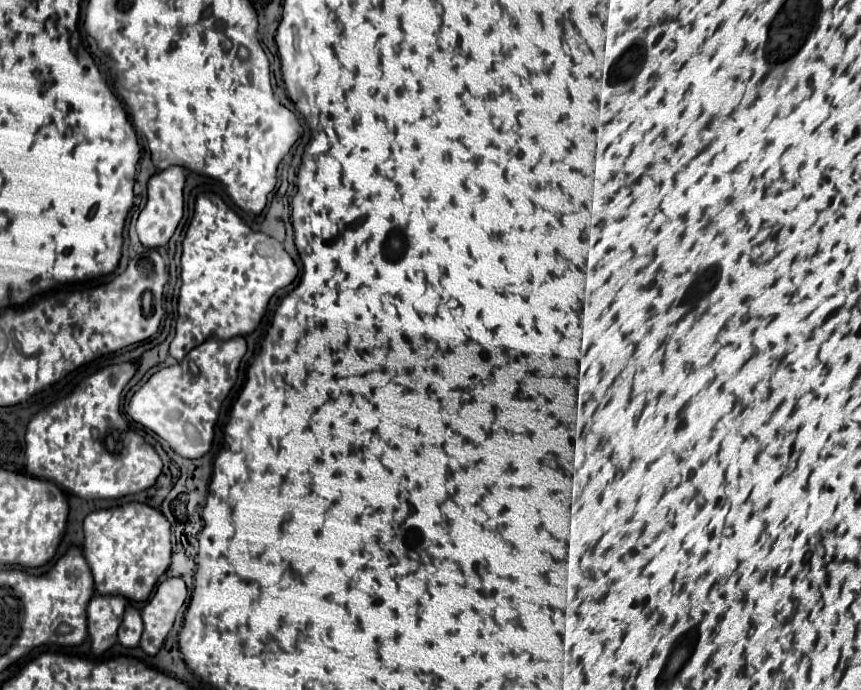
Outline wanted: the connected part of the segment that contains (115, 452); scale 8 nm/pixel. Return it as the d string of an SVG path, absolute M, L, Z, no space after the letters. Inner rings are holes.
M131 362L107 366L87 380L83 380L73 394L59 400L35 414L27 426L27 474L33 478L43 478L59 484L67 492L83 498L83 500L101 500L101 498L123 498L127 494L135 494L147 490L155 484L161 474L161 458L153 446L145 444L145 440L127 428L127 420L121 414L121 392L127 382L135 376L137 368Z

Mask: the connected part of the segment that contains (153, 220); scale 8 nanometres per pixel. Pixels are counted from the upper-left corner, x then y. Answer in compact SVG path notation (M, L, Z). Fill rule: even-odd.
M181 166L161 170L155 176L151 176L147 184L147 204L137 220L137 236L143 248L161 248L167 246L167 242L171 240L177 224L183 218L183 186L185 186L185 172Z

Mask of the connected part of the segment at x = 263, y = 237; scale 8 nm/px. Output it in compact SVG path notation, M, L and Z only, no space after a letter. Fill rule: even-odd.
M213 192L201 194L195 202L195 214L183 240L181 292L177 304L179 320L177 320L177 334L171 342L169 354L179 362L195 346L203 344L209 338L231 340L235 336L249 336L259 326L271 296L279 288L289 286L295 280L295 276L297 276L297 266L291 260L291 256L283 250L281 242L263 232L253 232L217 194Z

